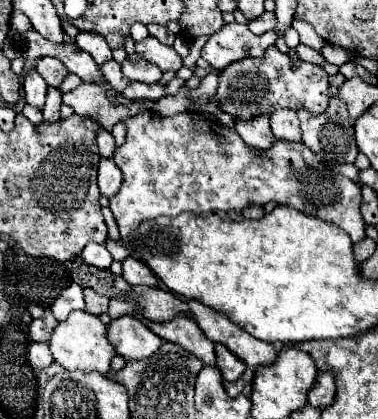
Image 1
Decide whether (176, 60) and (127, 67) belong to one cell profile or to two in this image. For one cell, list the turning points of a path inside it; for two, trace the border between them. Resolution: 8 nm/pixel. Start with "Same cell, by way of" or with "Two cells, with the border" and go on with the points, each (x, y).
Two cells, with the border (136, 54), (140, 55), (140, 57), (143, 57), (146, 61), (150, 61), (150, 63), (157, 65), (163, 72)

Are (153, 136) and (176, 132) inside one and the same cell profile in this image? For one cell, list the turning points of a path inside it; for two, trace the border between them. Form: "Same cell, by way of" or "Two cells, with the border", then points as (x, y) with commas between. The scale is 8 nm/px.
Same cell, by way of (165, 134)

